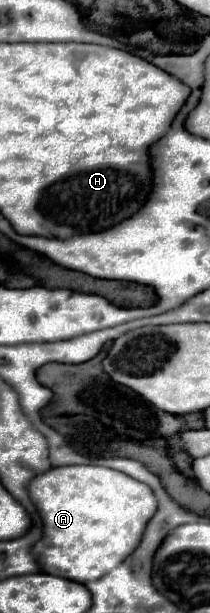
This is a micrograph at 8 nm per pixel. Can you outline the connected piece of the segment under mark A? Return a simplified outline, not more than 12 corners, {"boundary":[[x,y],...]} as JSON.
{"boundary":[[98,465],[26,489],[38,565],[78,583],[138,547],[150,487]]}

